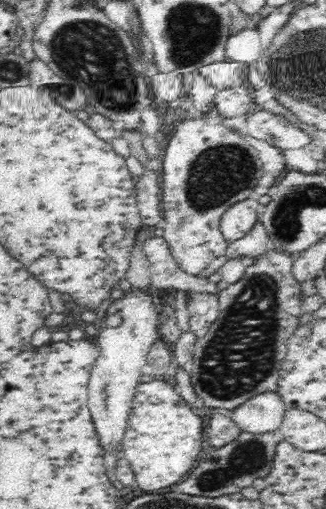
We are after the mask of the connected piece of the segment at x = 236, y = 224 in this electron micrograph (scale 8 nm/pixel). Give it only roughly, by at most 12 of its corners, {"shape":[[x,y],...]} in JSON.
{"shape":[[247,199],[227,208],[220,220],[229,244],[249,234],[262,211]]}

